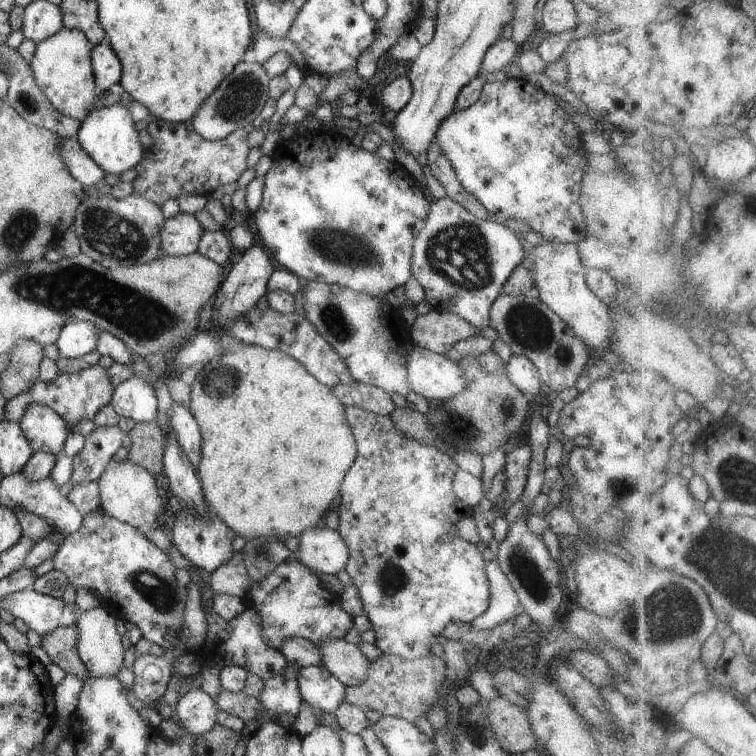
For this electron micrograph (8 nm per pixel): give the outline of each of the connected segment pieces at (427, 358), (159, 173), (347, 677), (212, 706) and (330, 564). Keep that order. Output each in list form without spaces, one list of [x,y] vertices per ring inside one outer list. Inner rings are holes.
[[[417,345],[411,346],[406,370],[406,380],[410,391],[424,396],[429,402],[453,398],[466,387],[464,372],[462,372],[462,368],[460,368],[457,362],[452,362],[446,355],[422,349]]]
[[[156,119],[148,122],[147,130],[152,137],[152,145],[145,148],[142,160],[134,166],[136,178],[132,182],[132,190],[139,198],[144,196],[161,208],[166,201],[178,199],[180,194],[210,196],[221,185],[236,183],[248,168],[247,157],[251,147],[249,134],[244,129],[218,141],[202,138],[190,122],[171,124]]]
[[[328,638],[314,642],[322,654],[322,666],[346,687],[361,686],[368,678],[369,659],[358,645],[345,639]]]
[[[194,689],[179,696],[176,704],[178,724],[192,735],[210,732],[218,720],[218,705],[202,689]]]
[[[308,528],[300,536],[293,558],[312,572],[337,575],[348,564],[348,546],[338,531],[330,528]]]

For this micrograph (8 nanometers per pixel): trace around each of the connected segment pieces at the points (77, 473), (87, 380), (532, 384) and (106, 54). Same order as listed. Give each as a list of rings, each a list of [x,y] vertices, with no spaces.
[[[118,426],[94,428],[94,432],[86,437],[86,446],[72,457],[74,472],[68,486],[100,480],[108,462],[112,460],[118,448],[126,443],[126,433]]]
[[[96,364],[96,366],[90,366],[82,372],[60,373],[56,376],[56,380],[52,380],[52,382],[37,381],[26,392],[18,394],[7,402],[4,408],[6,410],[4,421],[20,423],[26,406],[32,404],[32,402],[56,410],[56,414],[67,424],[77,424],[84,418],[94,420],[98,416],[98,410],[102,410],[104,406],[109,405],[115,390],[115,386],[112,386],[110,376],[108,376],[106,370],[100,364]]]
[[[513,355],[506,363],[506,376],[530,401],[541,393],[542,382],[536,366],[521,355]]]
[[[108,42],[94,45],[91,62],[95,84],[98,90],[106,92],[121,80],[121,63]]]

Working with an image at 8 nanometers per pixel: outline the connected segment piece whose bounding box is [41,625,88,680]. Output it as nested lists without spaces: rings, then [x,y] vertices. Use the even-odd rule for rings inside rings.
[[[76,626],[58,627],[42,637],[41,648],[53,664],[62,668],[66,674],[85,680],[88,670],[76,651],[78,632]]]

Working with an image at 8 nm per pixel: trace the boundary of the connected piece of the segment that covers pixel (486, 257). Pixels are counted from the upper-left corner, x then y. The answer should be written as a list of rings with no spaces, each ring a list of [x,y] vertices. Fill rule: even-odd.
[[[450,198],[434,200],[421,230],[415,235],[412,248],[411,272],[424,289],[425,301],[432,309],[450,311],[450,304],[458,304],[458,316],[478,329],[490,327],[490,310],[494,300],[501,296],[501,289],[512,270],[525,263],[526,254],[520,236],[502,223],[490,219],[480,220]]]

